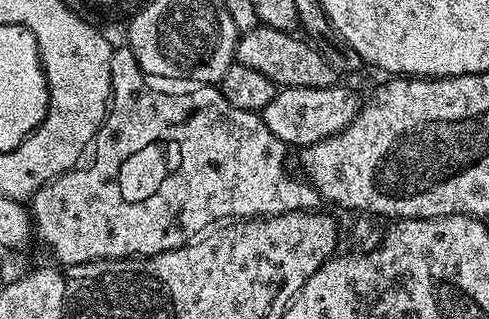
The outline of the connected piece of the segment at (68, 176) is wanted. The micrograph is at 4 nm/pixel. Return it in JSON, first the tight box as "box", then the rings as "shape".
{"box":[31,45,319,267],"shape":[[[117,45],[111,57],[111,102],[107,108],[105,119],[97,131],[97,137],[91,144],[93,160],[89,164],[78,165],[71,171],[65,171],[57,179],[45,183],[31,196],[31,218],[36,238],[45,242],[45,247],[54,255],[58,264],[70,267],[80,263],[90,263],[100,259],[136,259],[147,255],[158,255],[171,249],[179,249],[184,243],[192,243],[202,233],[208,232],[216,219],[221,221],[244,221],[254,217],[282,215],[292,211],[312,211],[318,206],[319,196],[313,184],[304,178],[289,175],[285,168],[285,151],[287,145],[267,129],[264,118],[256,111],[235,109],[227,97],[213,85],[197,85],[193,91],[181,91],[178,95],[168,95],[165,91],[152,91],[145,87],[146,76],[141,66],[135,61],[135,53],[128,45]]]}

